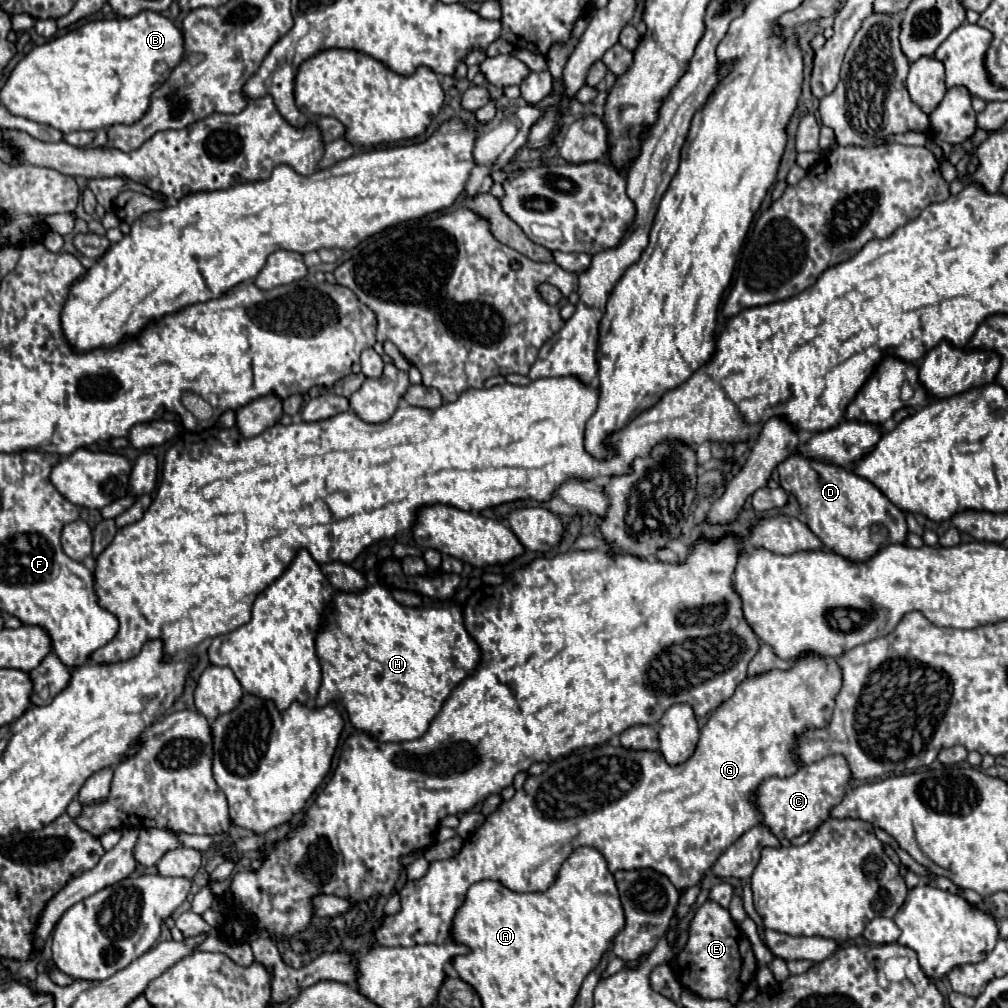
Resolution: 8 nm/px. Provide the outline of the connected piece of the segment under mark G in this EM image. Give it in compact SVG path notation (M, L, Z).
M806 654L794 662L788 672L772 670L746 678L736 688L734 696L710 716L700 732L696 752L684 764L668 766L660 752L626 750L620 746L618 736L602 746L582 748L550 762L548 770L540 776L530 776L512 800L502 802L474 836L464 842L454 858L432 862L420 880L408 880L402 886L400 912L382 918L370 946L414 946L420 936L428 936L428 944L444 944L452 938L452 920L474 882L496 880L512 892L544 892L544 888L556 880L564 856L580 846L600 850L608 860L610 872L652 868L668 876L678 890L696 886L716 858L748 828L760 822L760 814L752 800L754 788L766 778L784 778L798 770L792 754L794 740L806 728L822 728L830 722L834 696L840 686L842 674L834 658Z

